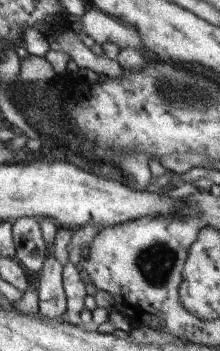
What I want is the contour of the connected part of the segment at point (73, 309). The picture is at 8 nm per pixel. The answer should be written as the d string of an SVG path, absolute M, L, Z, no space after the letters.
M74 261L61 267L61 287L65 294L65 312L61 314L60 319L87 331L92 326L87 323L82 324L79 319L79 312L84 308L83 300L86 296L84 285L83 274Z

